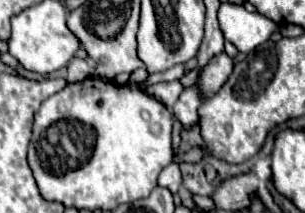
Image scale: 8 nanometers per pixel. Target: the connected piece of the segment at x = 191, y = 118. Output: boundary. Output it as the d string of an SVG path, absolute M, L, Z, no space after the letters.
M193 85L193 87L189 87L189 89L185 89L185 91L181 93L181 97L177 99L177 103L173 105L173 113L177 115L177 119L181 121L183 127L189 129L191 125L199 123L197 109L199 109L201 103L203 103L203 99L201 99L201 95L199 95L197 85Z

